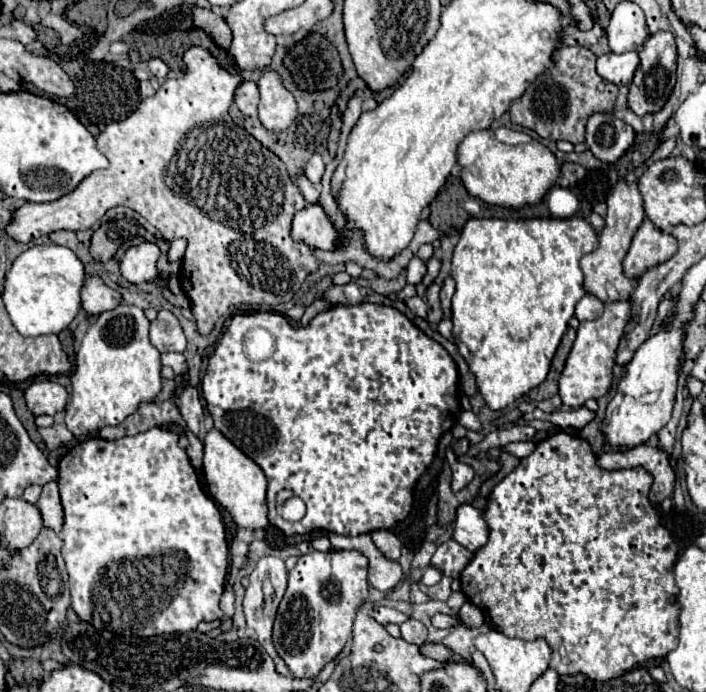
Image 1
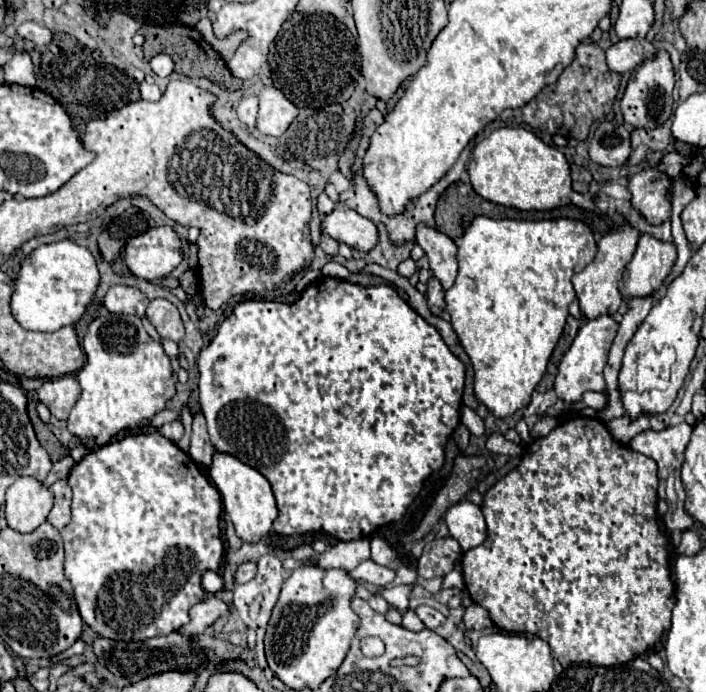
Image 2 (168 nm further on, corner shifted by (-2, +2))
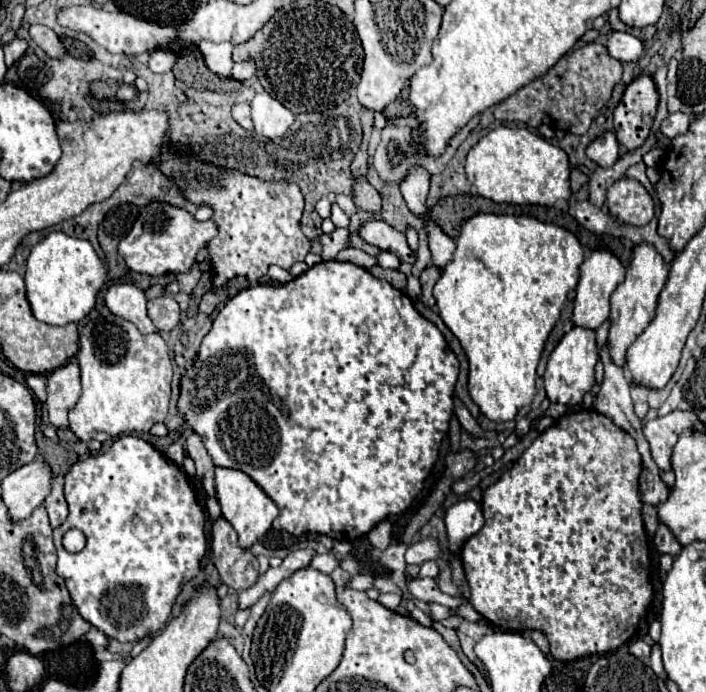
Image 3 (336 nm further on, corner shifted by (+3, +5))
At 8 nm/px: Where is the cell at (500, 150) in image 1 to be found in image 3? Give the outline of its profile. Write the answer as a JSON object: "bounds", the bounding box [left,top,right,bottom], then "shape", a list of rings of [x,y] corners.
{"bounds":[465,126,571,206],"shape":[[[499,126],[491,130],[469,150],[465,174],[477,194],[493,202],[553,206],[557,200],[569,200],[571,196],[567,154],[527,128]]]}

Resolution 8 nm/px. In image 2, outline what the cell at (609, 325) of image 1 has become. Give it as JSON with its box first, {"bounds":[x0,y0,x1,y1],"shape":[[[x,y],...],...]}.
{"bounds":[554,315,618,405],"shape":[[[602,315],[594,321],[582,323],[582,327],[578,329],[578,335],[574,337],[570,349],[564,353],[564,357],[558,365],[558,373],[556,373],[556,381],[554,381],[554,391],[556,391],[558,399],[572,405],[576,401],[582,401],[584,391],[604,391],[606,385],[604,385],[602,371],[604,371],[604,365],[608,359],[608,347],[612,345],[616,331],[618,331],[618,323],[610,315]]]}

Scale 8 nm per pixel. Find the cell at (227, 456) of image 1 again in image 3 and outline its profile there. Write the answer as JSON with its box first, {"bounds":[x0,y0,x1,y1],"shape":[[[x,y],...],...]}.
{"bounds":[215,468,279,548],"shape":[[[215,468],[215,492],[221,504],[223,518],[239,534],[241,548],[249,548],[251,544],[255,544],[257,538],[263,536],[271,528],[271,522],[279,516],[277,504],[245,472],[239,472],[235,468]]]}

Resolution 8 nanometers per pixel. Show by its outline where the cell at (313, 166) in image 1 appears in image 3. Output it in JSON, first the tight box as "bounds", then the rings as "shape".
{"bounds":[331,202,349,228],"shape":[[[337,202],[331,204],[331,222],[333,222],[335,226],[339,226],[339,228],[347,228],[347,226],[349,226],[349,216],[339,208]]]}

